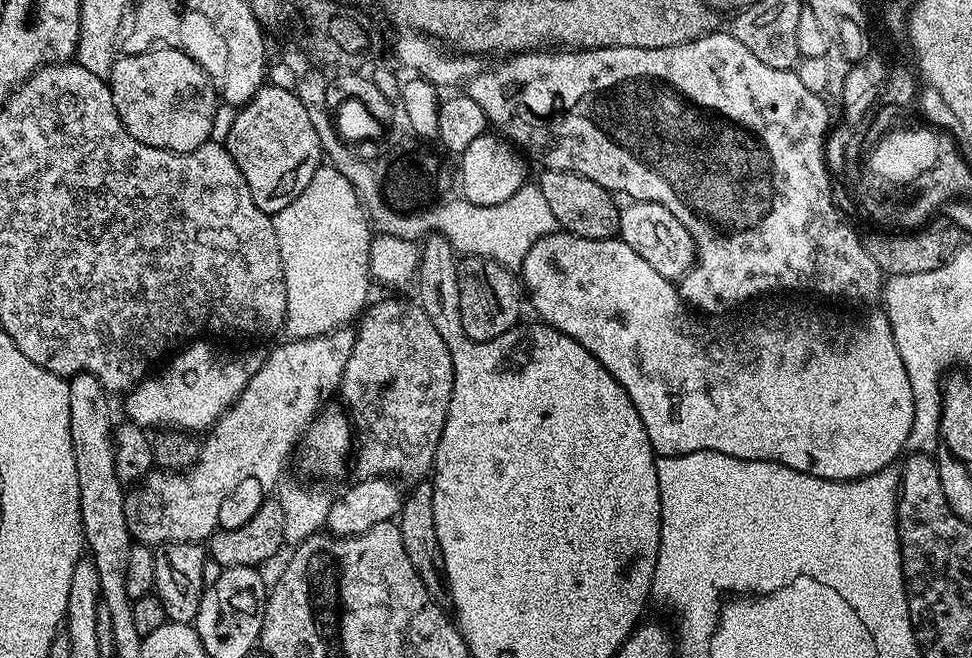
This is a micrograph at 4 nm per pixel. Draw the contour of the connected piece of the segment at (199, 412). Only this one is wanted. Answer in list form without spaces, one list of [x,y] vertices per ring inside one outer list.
[[[200,338],[189,343],[173,358],[172,364],[165,363],[165,368],[157,376],[149,375],[123,397],[124,412],[128,415],[125,417],[131,423],[145,430],[165,428],[200,434],[211,429],[222,413],[232,407],[250,378],[259,370],[261,357],[236,356],[233,360],[222,361],[216,368],[212,348],[206,341]]]

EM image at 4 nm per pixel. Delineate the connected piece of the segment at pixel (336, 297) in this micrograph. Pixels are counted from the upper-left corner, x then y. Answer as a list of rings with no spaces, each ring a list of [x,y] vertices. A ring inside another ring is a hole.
[[[322,166],[310,178],[310,186],[286,206],[286,210],[272,216],[278,234],[278,250],[282,254],[282,270],[286,282],[286,318],[283,331],[293,340],[325,336],[353,323],[365,311],[368,300],[370,273],[368,252],[374,237],[370,221],[354,194],[354,186],[337,168]]]

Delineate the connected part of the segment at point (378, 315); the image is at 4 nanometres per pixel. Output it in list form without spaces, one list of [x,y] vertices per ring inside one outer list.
[[[380,300],[374,304],[359,317],[354,350],[350,350],[350,362],[346,362],[338,389],[354,429],[355,475],[361,480],[382,476],[420,482],[433,471],[438,442],[446,426],[452,393],[452,351],[442,342],[442,334],[434,330],[434,322],[426,318],[419,303]]]

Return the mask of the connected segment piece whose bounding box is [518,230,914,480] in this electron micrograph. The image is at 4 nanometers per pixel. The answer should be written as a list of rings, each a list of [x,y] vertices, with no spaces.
[[[563,230],[538,238],[538,242],[530,246],[530,254],[526,254],[518,272],[527,295],[528,292],[532,295],[532,308],[540,315],[537,317],[551,328],[556,328],[586,346],[586,350],[590,350],[590,354],[594,354],[594,358],[598,358],[598,362],[602,362],[602,366],[606,366],[606,370],[610,370],[613,378],[623,386],[642,418],[642,426],[646,426],[652,451],[657,457],[721,452],[743,460],[772,460],[775,464],[785,464],[814,478],[857,480],[895,465],[896,455],[902,450],[905,451],[914,420],[914,394],[910,378],[906,374],[906,366],[902,362],[902,354],[898,354],[898,346],[894,342],[892,324],[883,311],[870,313],[861,324],[847,324],[844,320],[831,320],[826,313],[815,312],[812,308],[780,308],[773,316],[760,316],[749,324],[738,325],[736,329],[724,328],[720,337],[716,337],[699,320],[701,317],[686,307],[680,298],[679,287],[662,274],[658,274],[658,270],[654,270],[654,266],[650,266],[646,258],[634,254],[634,250],[630,250],[624,240],[582,238]]]

